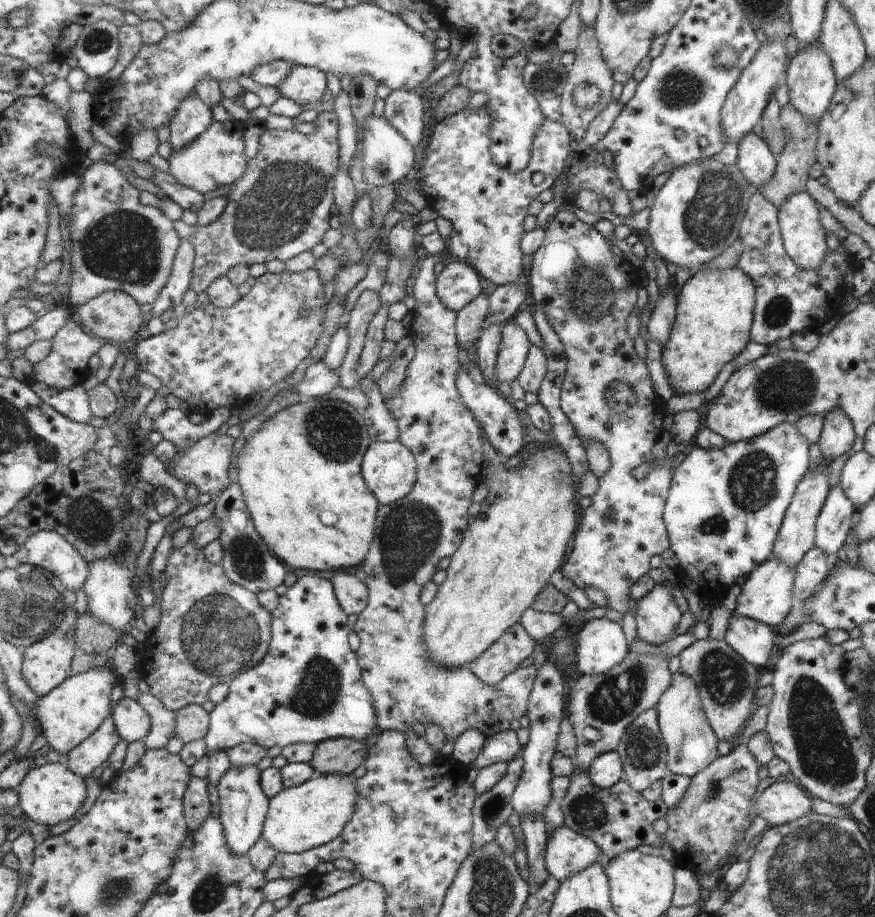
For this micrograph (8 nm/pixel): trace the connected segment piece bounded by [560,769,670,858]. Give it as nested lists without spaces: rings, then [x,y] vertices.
[[[577,769],[570,779],[569,792],[560,800],[567,826],[593,839],[609,858],[615,858],[626,850],[639,848],[641,844],[648,844],[659,850],[662,845],[662,835],[655,832],[653,824],[659,818],[665,818],[670,811],[668,804],[662,798],[650,801],[625,779],[611,788],[599,788],[592,781],[588,771],[583,769]]]

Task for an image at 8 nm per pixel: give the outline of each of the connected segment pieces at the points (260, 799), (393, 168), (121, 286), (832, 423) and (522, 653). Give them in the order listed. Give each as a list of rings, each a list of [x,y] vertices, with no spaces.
[[[258,766],[231,767],[217,785],[220,812],[228,843],[234,853],[245,856],[263,836],[265,821],[268,819],[271,799],[261,784],[261,770]]]
[[[372,114],[366,120],[362,138],[364,175],[371,187],[383,187],[394,183],[410,181],[415,166],[415,150],[390,122],[384,117]]]
[[[105,161],[92,163],[80,176],[80,185],[74,192],[70,219],[70,259],[69,290],[66,302],[73,308],[95,299],[107,291],[129,293],[139,304],[152,304],[168,286],[172,278],[174,260],[183,242],[173,222],[159,207],[147,206],[139,201],[139,190],[127,182],[126,174],[115,164]]]
[[[834,408],[824,414],[818,446],[819,452],[827,462],[847,452],[855,438],[852,424],[841,409]]]
[[[519,622],[514,624],[505,634],[492,644],[478,659],[468,664],[468,667],[476,673],[485,684],[499,684],[506,676],[519,669],[519,664],[527,660],[537,646],[536,640],[525,630],[525,627]]]

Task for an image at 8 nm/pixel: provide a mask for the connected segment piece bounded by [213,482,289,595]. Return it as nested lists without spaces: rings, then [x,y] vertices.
[[[238,482],[231,484],[216,500],[213,514],[220,518],[222,533],[218,539],[225,551],[220,565],[235,586],[258,595],[265,591],[274,591],[277,586],[285,584],[285,576],[289,574],[289,570],[285,566],[286,562],[274,553],[270,544],[259,534],[253,516],[244,509],[245,504],[244,494]]]

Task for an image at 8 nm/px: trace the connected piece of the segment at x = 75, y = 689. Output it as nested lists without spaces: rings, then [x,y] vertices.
[[[109,664],[103,667],[93,667],[88,671],[70,676],[53,692],[39,699],[36,706],[36,716],[41,733],[47,744],[51,745],[64,757],[84,740],[87,740],[99,727],[112,716],[111,692],[118,676]]]

